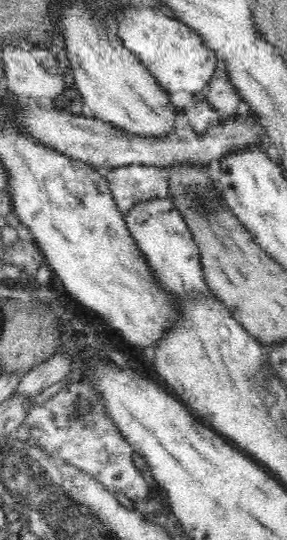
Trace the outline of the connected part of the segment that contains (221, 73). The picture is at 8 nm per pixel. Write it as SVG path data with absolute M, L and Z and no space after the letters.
M219 64L199 98L206 100L216 112L230 117L236 113L238 103L242 100L238 92L234 89L231 77L227 75L225 65Z

